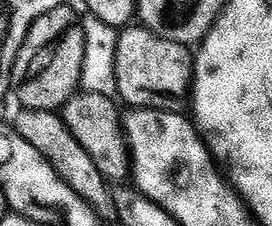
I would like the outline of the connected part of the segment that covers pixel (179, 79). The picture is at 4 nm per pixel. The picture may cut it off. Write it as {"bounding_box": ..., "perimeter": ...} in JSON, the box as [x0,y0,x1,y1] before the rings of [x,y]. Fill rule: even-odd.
{"bounding_box":[115,27,193,110],"perimeter":[[[127,27],[118,34],[116,43],[115,43],[115,88],[117,90],[118,96],[123,96],[125,100],[128,101],[128,106],[137,108],[137,109],[170,109],[174,110],[175,97],[186,98],[188,96],[189,90],[193,85],[193,53],[188,46],[179,45],[175,41],[170,41],[164,37],[159,37],[153,31],[142,27]]]}

